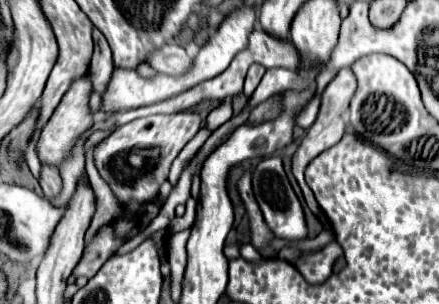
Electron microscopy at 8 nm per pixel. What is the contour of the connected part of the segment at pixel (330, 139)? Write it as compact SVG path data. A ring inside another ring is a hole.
M349 68L339 70L339 74L337 74L337 76L329 82L329 86L323 90L323 94L321 94L321 110L319 110L319 116L317 116L315 124L309 128L307 136L303 138L301 146L297 148L297 152L295 152L295 156L293 156L293 176L297 178L297 182L299 182L299 186L301 186L301 192L303 192L303 198L305 198L305 202L307 202L307 206L309 206L309 210L311 210L313 214L319 214L319 204L317 204L317 200L315 200L315 196L313 196L313 192L311 192L311 188L305 184L303 172L305 172L305 168L307 168L307 164L309 164L315 156L321 154L321 150L331 148L331 146L337 144L337 142L341 140L341 136L345 134L343 110L349 108L349 98L353 96L355 88L357 88L357 84L355 84L355 80L353 80L353 72L351 72Z

